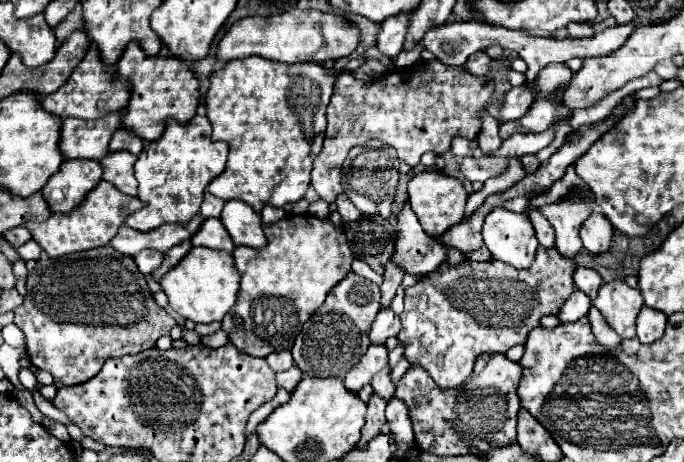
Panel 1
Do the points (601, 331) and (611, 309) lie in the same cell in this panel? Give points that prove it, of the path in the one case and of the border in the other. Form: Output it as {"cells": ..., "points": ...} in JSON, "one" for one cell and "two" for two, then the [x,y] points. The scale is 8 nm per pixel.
{"cells":"two","points":[[593,304],[600,311],[601,316],[604,316],[605,322],[608,322],[609,326],[612,326],[613,330],[623,340]]}

